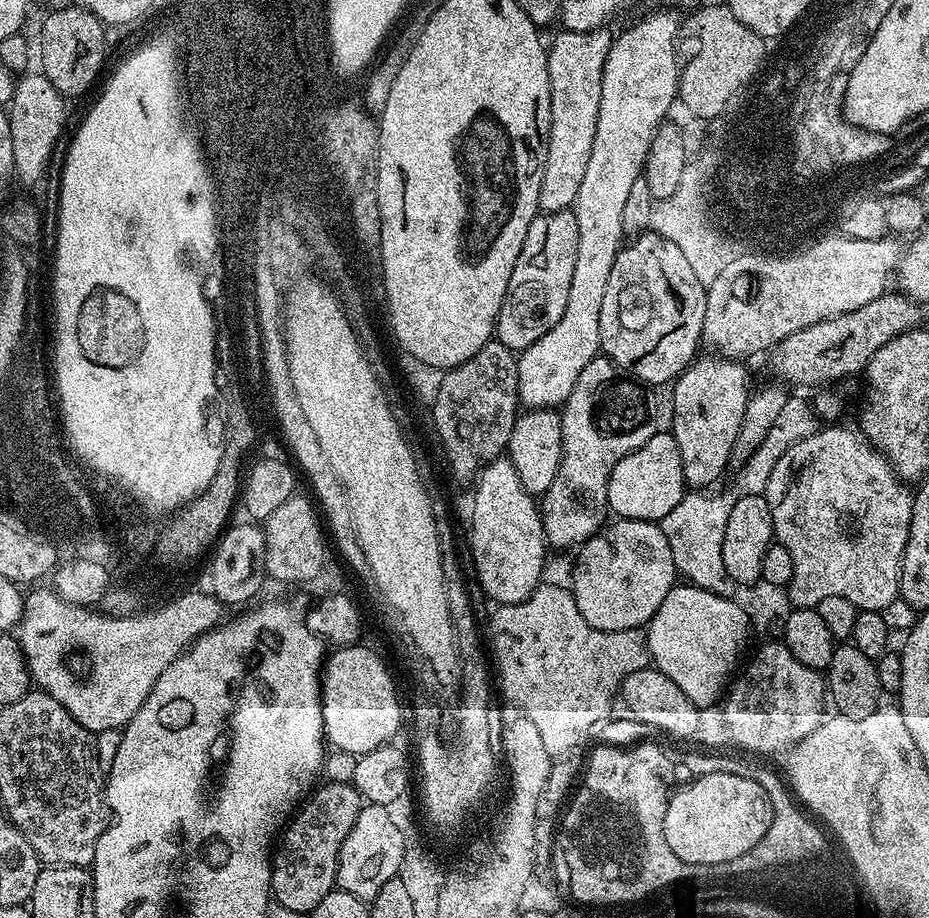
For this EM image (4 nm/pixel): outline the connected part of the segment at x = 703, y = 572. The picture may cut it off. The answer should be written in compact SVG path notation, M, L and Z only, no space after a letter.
M716 490L685 491L682 502L658 521L662 532L668 536L670 550L677 573L685 576L689 585L729 598L735 597L738 585L726 574L726 562L722 562L722 542L726 534L726 522L734 506L737 493L712 492Z

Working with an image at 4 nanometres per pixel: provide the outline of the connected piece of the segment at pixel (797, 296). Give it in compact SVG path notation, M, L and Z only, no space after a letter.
M843 234L835 235L816 240L801 252L788 250L778 258L753 254L719 269L706 288L703 343L725 358L767 353L790 334L814 326L814 322L858 310L858 306L885 295L902 248L892 238L851 240Z

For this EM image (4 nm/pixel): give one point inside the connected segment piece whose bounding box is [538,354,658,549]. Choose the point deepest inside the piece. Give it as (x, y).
(608, 415)

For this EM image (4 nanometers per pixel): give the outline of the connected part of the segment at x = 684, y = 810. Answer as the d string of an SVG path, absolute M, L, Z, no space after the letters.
M706 773L696 778L669 795L664 829L670 850L687 864L717 866L744 858L751 848L759 849L760 832L768 828L764 792L734 773Z

